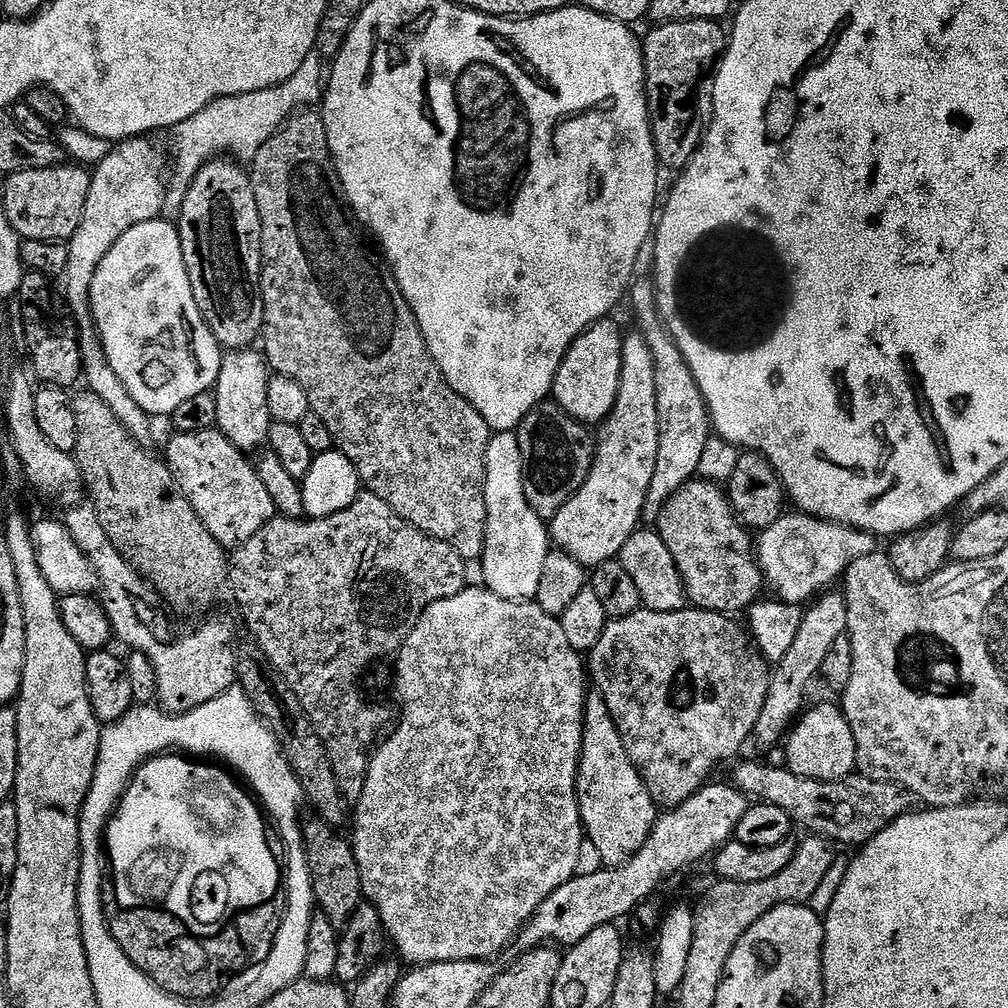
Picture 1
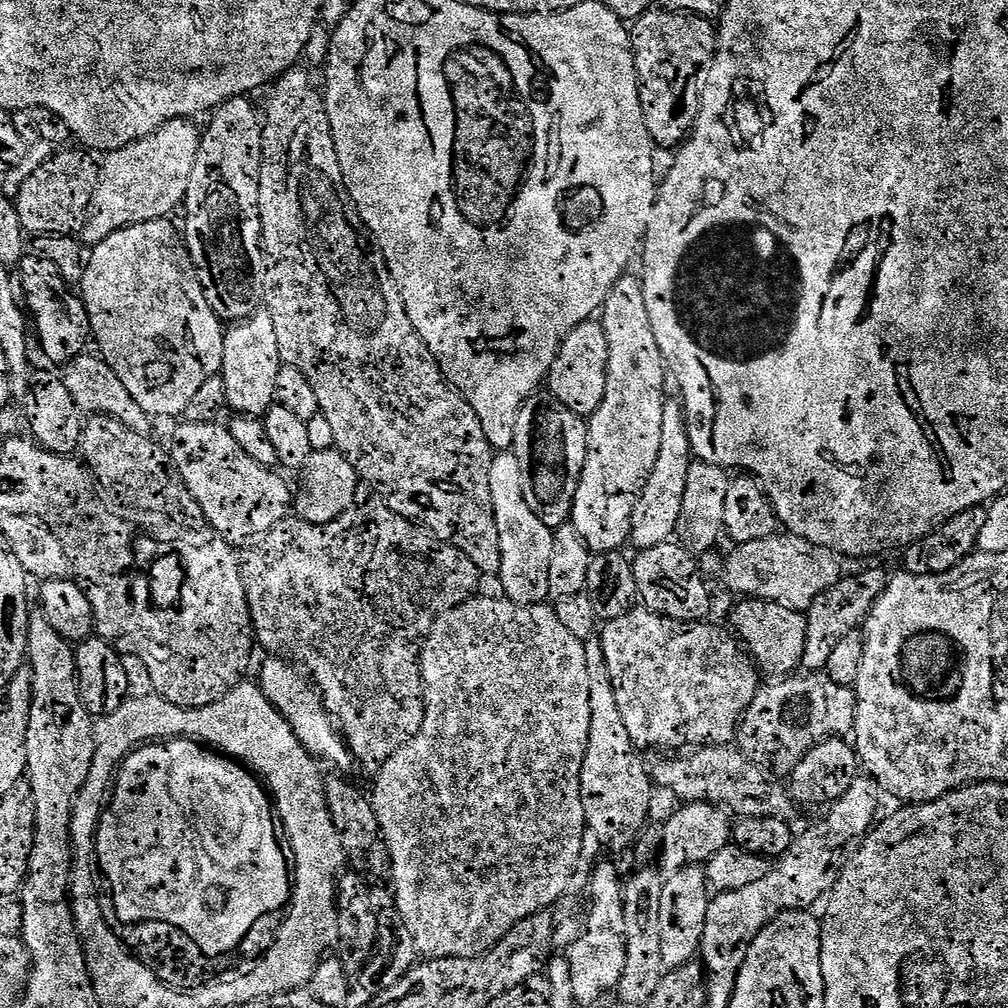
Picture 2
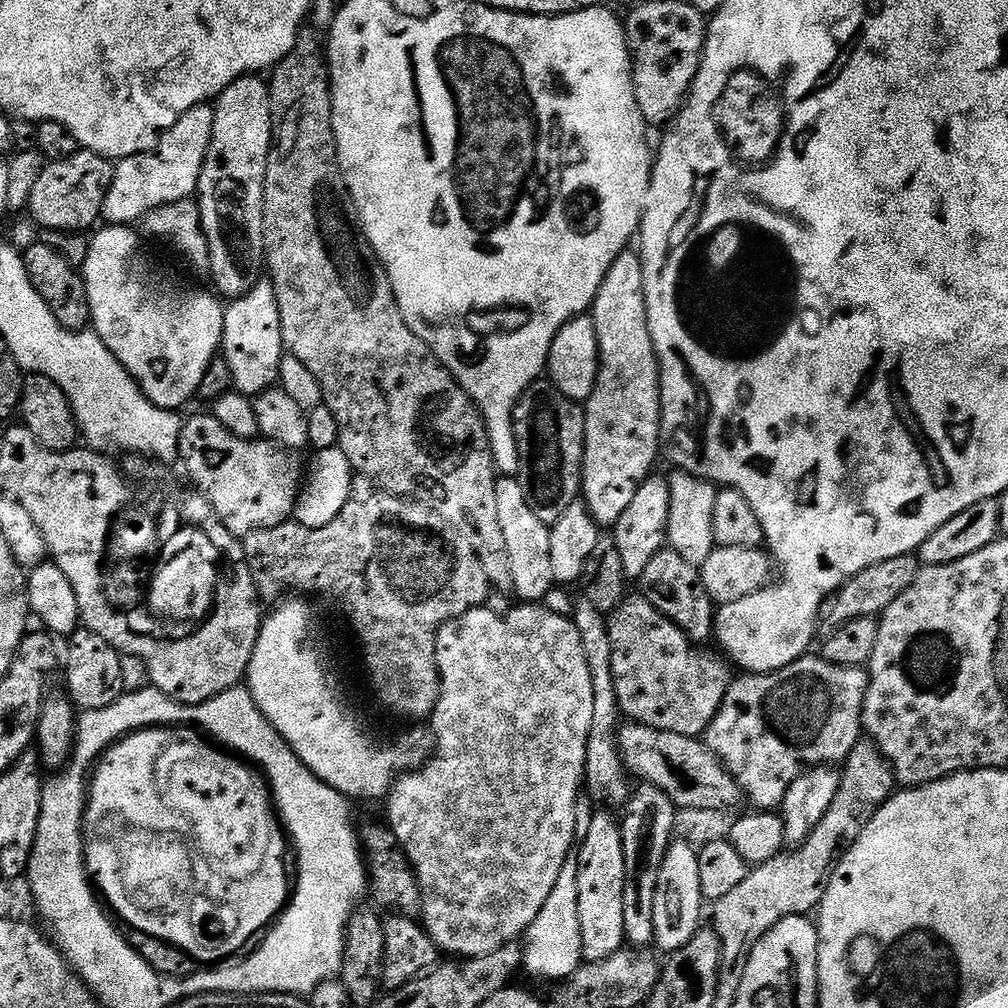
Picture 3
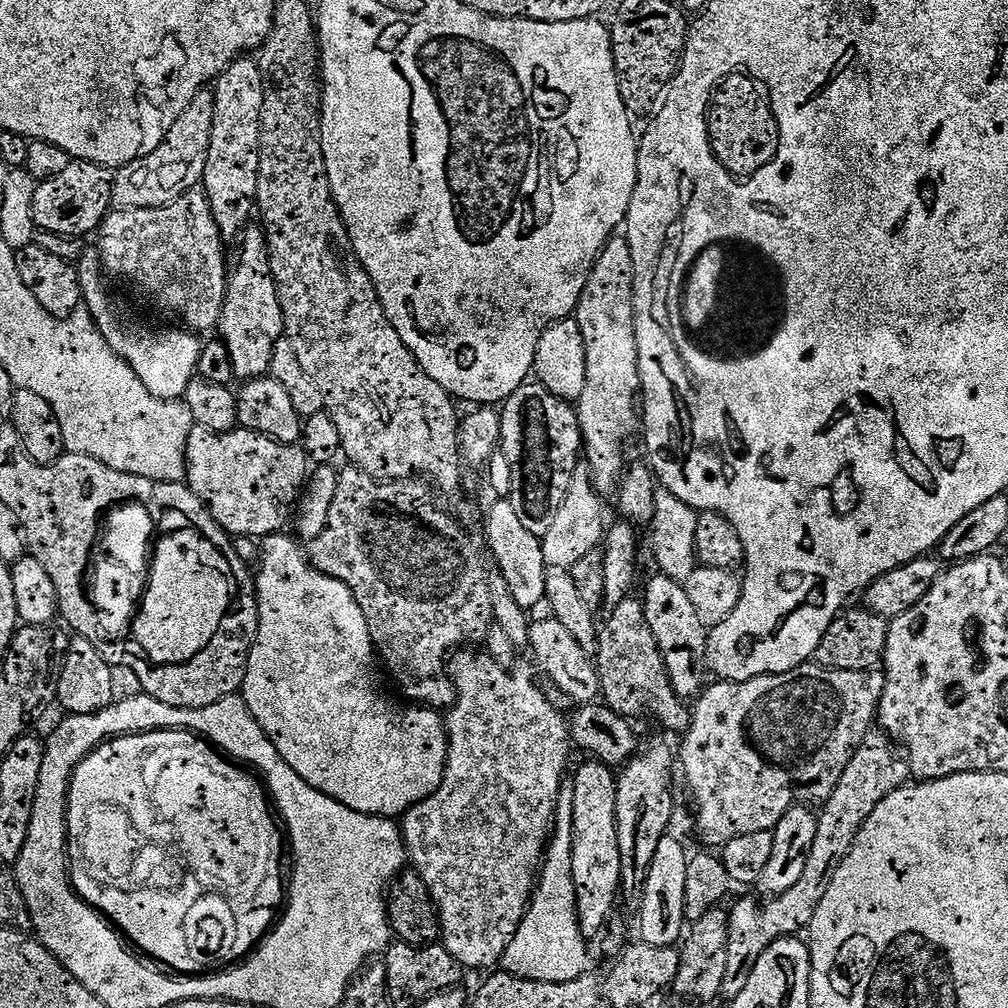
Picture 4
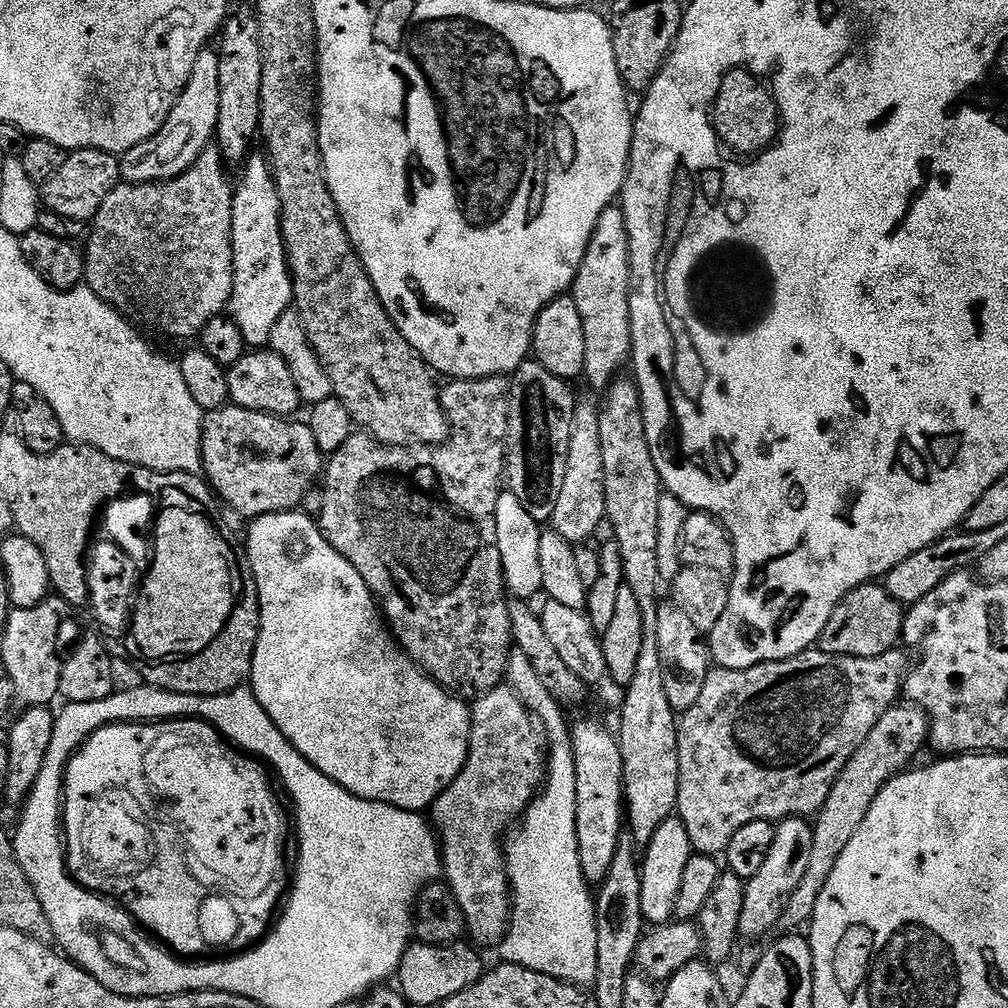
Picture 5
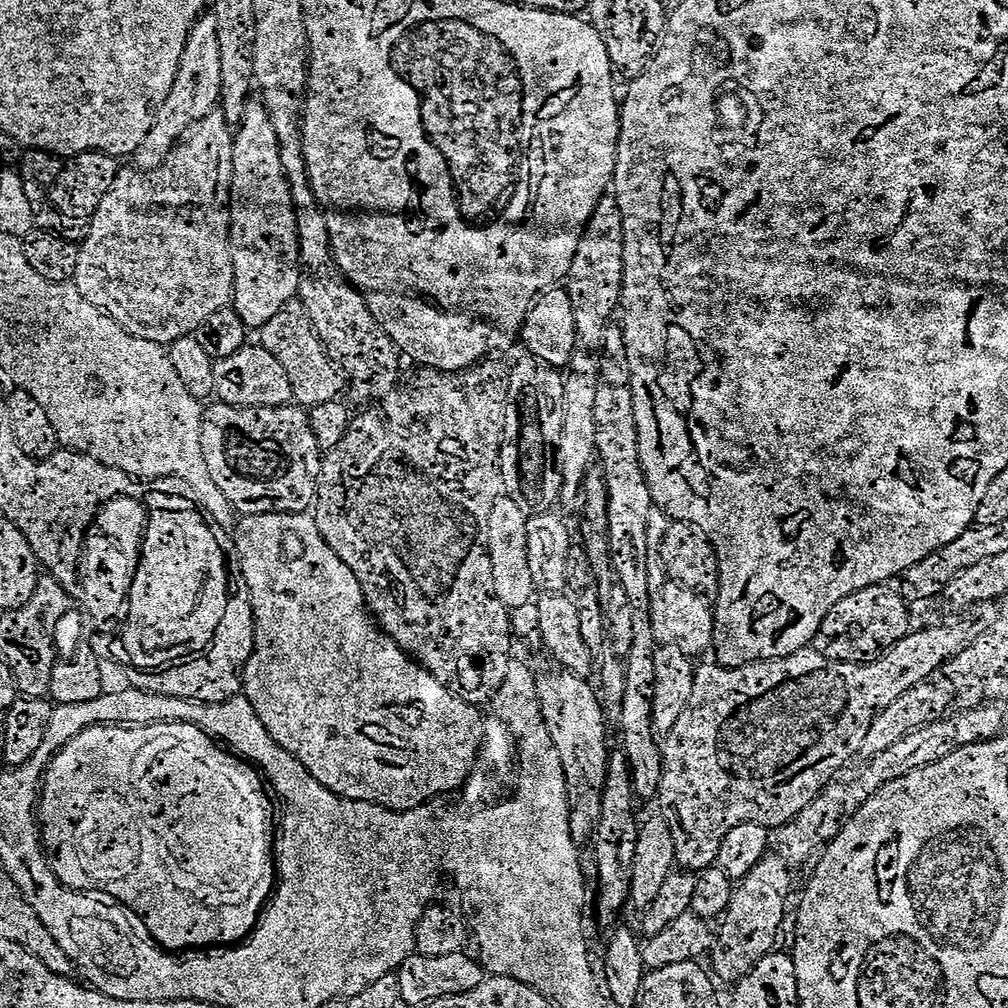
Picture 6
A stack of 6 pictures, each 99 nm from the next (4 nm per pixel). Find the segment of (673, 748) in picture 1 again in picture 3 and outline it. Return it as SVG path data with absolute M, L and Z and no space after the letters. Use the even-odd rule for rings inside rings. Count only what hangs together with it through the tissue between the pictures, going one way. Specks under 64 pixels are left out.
M643 595L625 599L624 603L607 617L608 637L612 651L614 690L618 694L620 711L629 721L645 724L654 730L670 734L703 737L710 722L718 714L734 679L733 669L723 655L699 652L682 629L666 619Z

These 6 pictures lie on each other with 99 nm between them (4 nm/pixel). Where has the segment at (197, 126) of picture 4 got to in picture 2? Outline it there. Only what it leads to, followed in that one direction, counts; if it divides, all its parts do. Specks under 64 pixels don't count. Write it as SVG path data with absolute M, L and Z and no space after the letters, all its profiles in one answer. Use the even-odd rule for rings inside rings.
M191 119L171 120L142 140L135 140L130 146L109 152L103 157L100 170L100 185L92 203L87 224L84 225L82 240L85 245L101 244L110 234L142 222L162 220L171 217L176 207L183 205L188 198L190 174L194 174L194 162L200 153L201 129L195 128Z

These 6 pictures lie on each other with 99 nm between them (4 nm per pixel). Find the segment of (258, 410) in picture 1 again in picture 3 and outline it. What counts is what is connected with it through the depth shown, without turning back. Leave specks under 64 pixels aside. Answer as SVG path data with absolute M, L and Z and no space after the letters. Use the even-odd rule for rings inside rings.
M262 278L240 300L233 300L224 310L224 342L222 358L230 366L232 386L243 396L258 397L273 387L280 379L280 363L286 354L282 338L282 322L278 314L278 302L271 279Z

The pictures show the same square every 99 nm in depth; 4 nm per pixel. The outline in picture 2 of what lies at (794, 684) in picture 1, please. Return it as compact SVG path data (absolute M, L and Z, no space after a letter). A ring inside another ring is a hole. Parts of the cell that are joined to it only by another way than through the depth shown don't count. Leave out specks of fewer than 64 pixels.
M872 568L858 576L837 579L831 587L822 592L805 612L803 658L801 667L809 673L825 671L831 651L838 646L849 632L857 631L867 620L869 610L883 594L888 585L889 575L880 568Z

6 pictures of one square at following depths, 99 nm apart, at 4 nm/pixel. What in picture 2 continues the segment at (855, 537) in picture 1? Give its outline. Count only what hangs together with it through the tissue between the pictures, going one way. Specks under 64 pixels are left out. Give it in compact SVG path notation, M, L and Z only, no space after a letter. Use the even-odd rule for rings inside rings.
M775 534L761 541L746 542L733 547L733 552L729 554L728 561L724 564L724 580L728 583L728 588L732 592L741 592L744 596L749 596L752 602L767 602L769 605L784 609L788 614L804 614L808 607L814 602L823 591L831 587L834 583L833 577L828 577L828 568L824 564L819 564L799 539L788 534Z

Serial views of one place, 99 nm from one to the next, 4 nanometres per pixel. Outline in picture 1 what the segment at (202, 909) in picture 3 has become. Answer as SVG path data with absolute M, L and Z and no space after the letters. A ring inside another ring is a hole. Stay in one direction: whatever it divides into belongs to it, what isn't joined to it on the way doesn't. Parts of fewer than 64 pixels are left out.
M184 754L153 756L137 769L127 788L129 797L137 796L140 800L134 801L129 808L117 807L108 822L106 856L122 856L122 850L132 850L132 856L140 856L148 854L148 850L154 846L162 846L162 850L182 850L182 854L188 854L188 888L192 890L192 882L196 882L196 886L204 886L206 894L202 904L204 910L200 912L200 924L191 933L193 937L219 937L240 912L271 905L276 891L279 888L281 891L282 864L276 861L272 853L265 813L261 805L245 792L222 769L211 768L208 762L197 762Z

